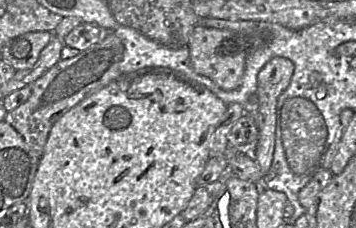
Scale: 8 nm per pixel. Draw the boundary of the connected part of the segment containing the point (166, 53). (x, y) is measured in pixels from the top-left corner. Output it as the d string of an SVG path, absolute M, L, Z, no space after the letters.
M117 26L111 33L119 37L124 44L123 57L119 63L122 74L146 67L166 67L196 81L197 76L191 70L188 46L173 50L125 26Z

